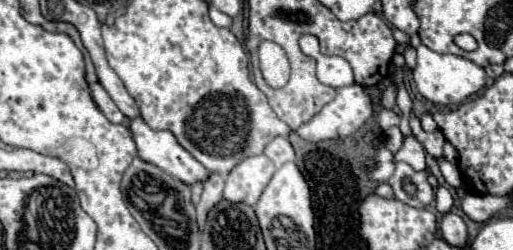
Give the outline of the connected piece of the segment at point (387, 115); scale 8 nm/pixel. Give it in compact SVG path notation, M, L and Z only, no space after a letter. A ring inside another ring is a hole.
M382 110L382 112L378 114L378 124L380 124L382 130L386 130L386 128L390 128L390 126L396 126L398 120L400 120L400 116L398 116L394 110Z

